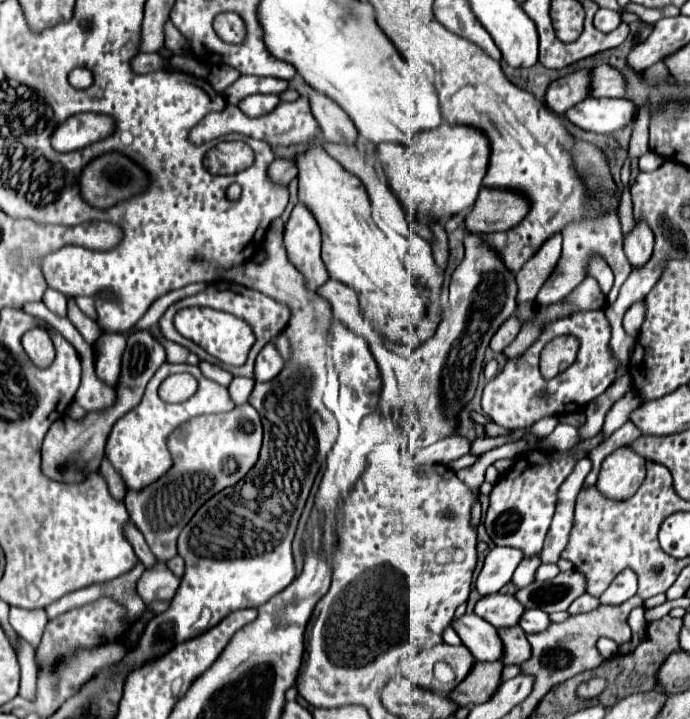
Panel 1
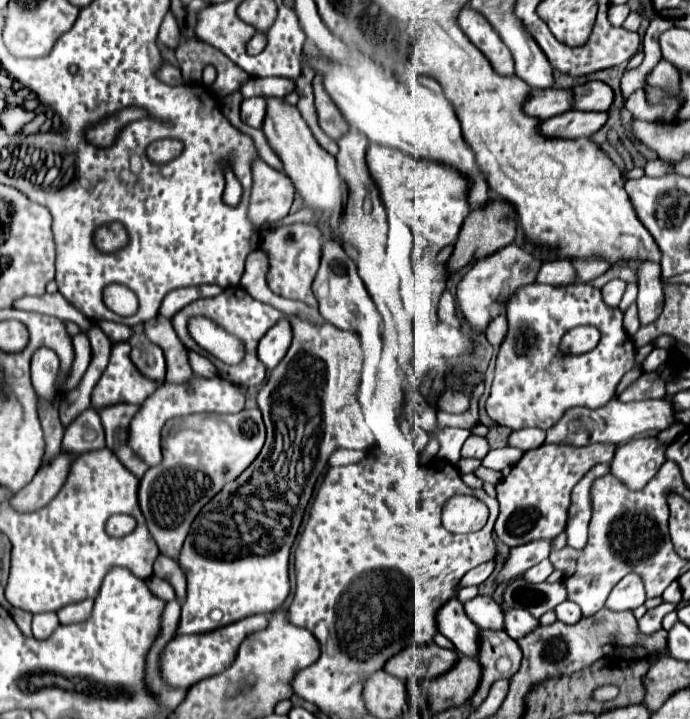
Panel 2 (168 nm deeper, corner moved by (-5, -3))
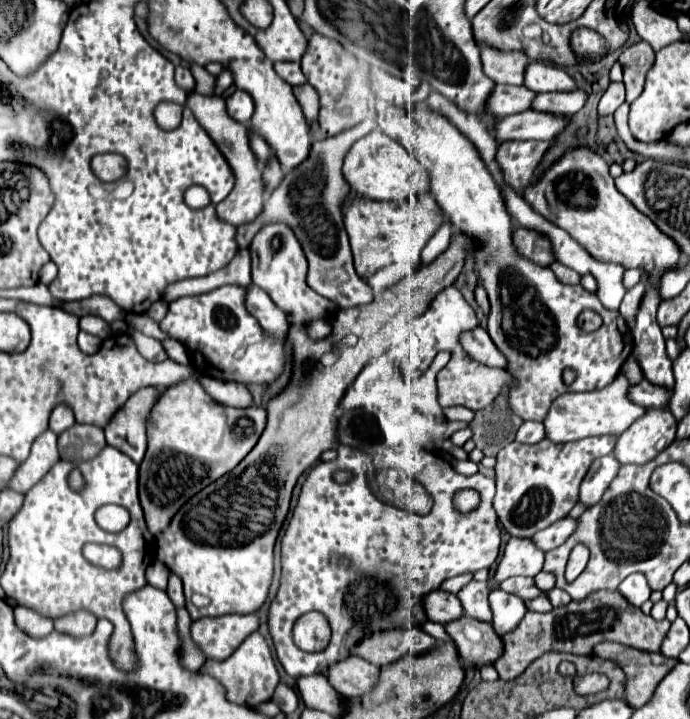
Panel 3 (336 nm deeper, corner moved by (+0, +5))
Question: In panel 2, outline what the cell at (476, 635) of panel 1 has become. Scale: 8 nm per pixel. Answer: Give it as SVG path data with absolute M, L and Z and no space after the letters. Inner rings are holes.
M457 598L447 600L447 604L441 606L441 610L437 612L437 628L465 656L477 654L479 628L469 620L469 616L465 616L463 604Z

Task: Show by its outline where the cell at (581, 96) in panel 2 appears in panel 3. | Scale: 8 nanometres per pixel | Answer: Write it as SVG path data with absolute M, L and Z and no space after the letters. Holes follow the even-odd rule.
M576 88L576 92L548 92L548 94L538 94L532 108L540 112L574 116L578 110L584 108L586 100L588 94L580 88Z

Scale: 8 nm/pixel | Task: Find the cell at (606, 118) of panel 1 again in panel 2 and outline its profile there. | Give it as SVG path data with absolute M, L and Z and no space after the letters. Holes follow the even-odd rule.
M567 110L559 116L541 120L539 132L543 138L589 138L607 122L607 112L577 112Z

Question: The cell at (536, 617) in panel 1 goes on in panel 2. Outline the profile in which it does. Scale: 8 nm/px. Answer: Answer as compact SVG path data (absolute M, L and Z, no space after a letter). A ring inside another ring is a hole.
M505 606L505 632L513 638L519 640L521 636L529 634L533 628L537 628L539 620L533 618L529 612L521 608L509 608Z

